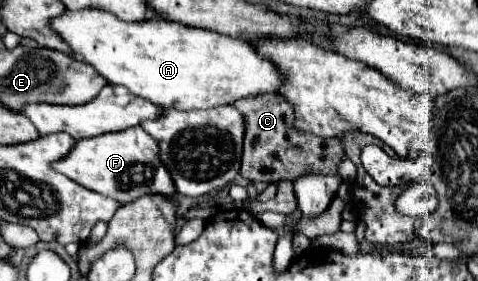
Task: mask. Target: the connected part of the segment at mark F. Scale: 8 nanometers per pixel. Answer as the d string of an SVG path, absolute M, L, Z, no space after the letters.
M140 126L124 132L102 134L86 140L78 140L72 152L54 164L58 172L64 172L70 180L94 190L98 194L116 198L122 204L134 202L144 194L162 194L172 198L176 186L172 186L172 176L162 164L158 154L158 142L148 136Z

